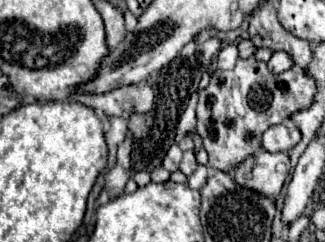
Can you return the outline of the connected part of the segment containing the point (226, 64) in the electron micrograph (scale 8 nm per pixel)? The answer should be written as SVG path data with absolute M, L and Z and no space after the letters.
M224 44L218 58L216 58L216 68L220 70L230 70L238 60L238 48L236 44Z

